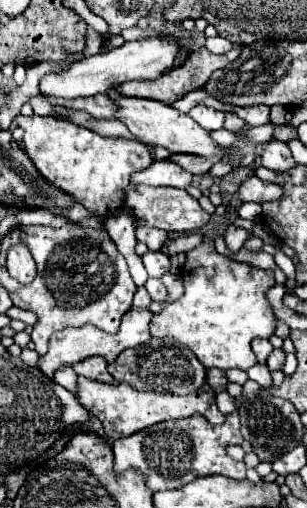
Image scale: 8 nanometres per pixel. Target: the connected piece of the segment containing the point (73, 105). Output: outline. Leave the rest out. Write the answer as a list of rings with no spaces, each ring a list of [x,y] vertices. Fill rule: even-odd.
[[[95,95],[89,99],[51,99],[51,97],[47,99],[53,105],[65,105],[69,109],[83,109],[97,119],[115,119],[115,113],[117,113],[117,105],[113,103],[113,99],[109,99],[109,95]]]

